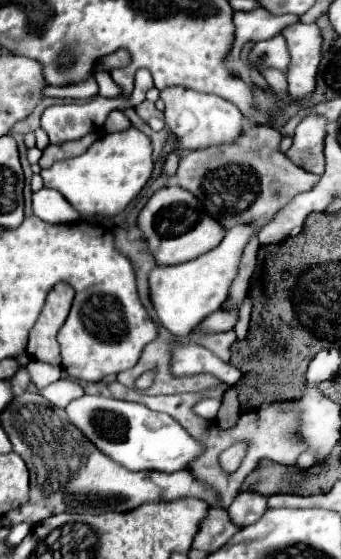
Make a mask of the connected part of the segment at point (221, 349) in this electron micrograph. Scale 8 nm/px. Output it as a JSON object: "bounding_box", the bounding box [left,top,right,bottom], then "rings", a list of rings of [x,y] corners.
{"bounding_box":[187,331,237,361],"rings":[[[227,331],[227,333],[217,333],[217,335],[205,335],[205,337],[193,337],[193,335],[189,335],[187,339],[207,347],[209,351],[213,351],[223,361],[229,361],[229,347],[237,339],[237,335],[233,331]]]}

